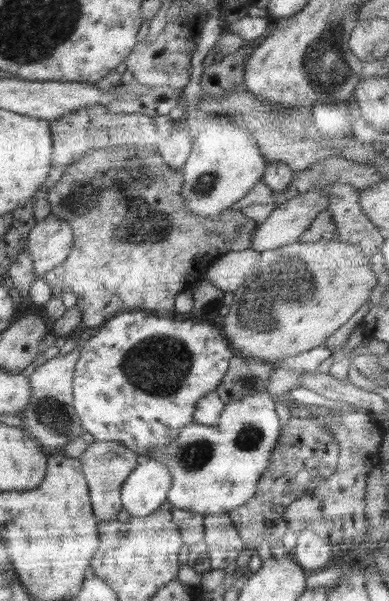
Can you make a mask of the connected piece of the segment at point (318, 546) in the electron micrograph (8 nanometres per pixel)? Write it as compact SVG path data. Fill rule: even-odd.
M301 530L295 546L296 563L303 568L318 568L325 566L333 558L333 549L325 540L319 540L311 530Z

